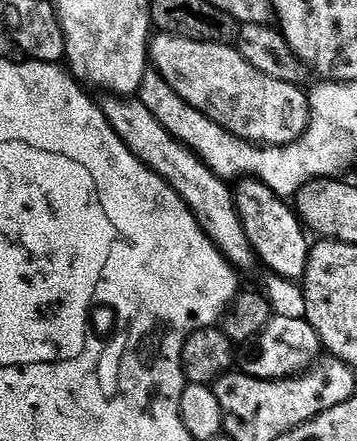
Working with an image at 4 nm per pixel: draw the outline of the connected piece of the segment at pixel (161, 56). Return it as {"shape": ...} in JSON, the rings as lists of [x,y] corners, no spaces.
{"shape":[[[160,32],[151,39],[150,62],[155,73],[157,70],[168,81],[169,88],[177,94],[180,102],[193,106],[234,136],[244,138],[259,147],[294,145],[306,138],[311,120],[307,93],[299,86],[274,80],[274,76],[258,72],[258,68],[247,62],[236,46],[194,42],[189,38],[179,38],[171,32]]]}

